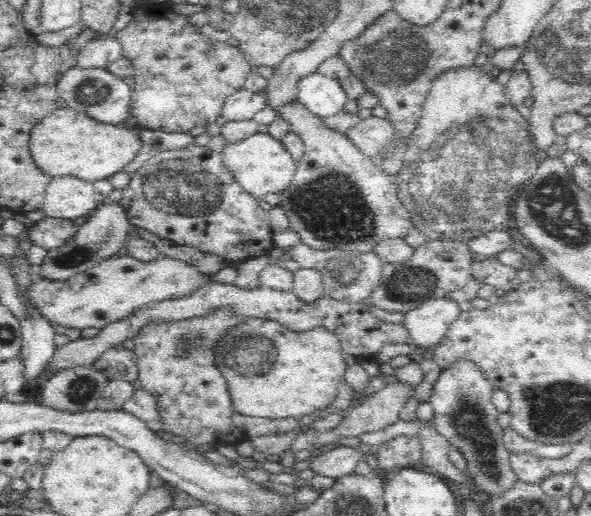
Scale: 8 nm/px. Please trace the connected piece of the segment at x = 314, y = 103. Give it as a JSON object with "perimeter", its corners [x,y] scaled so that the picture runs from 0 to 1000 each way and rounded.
{"perimeter":[[[538,140],[509,149],[499,165],[499,180],[518,209],[541,227],[567,223],[580,213],[591,194],[570,151]]]}

